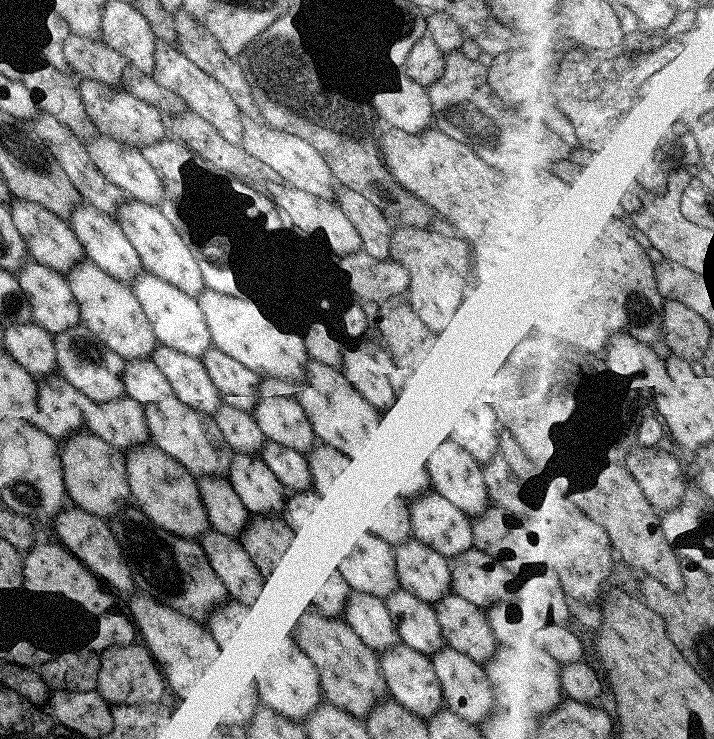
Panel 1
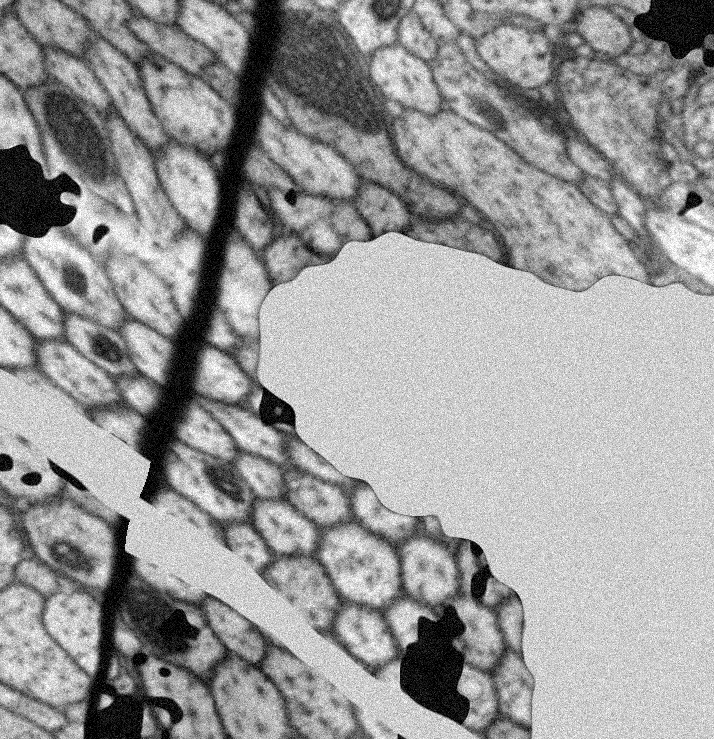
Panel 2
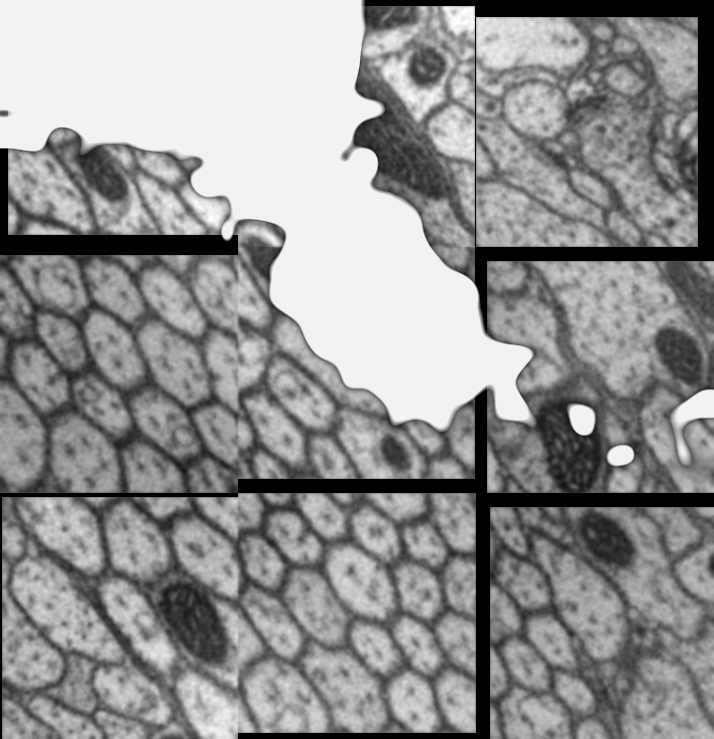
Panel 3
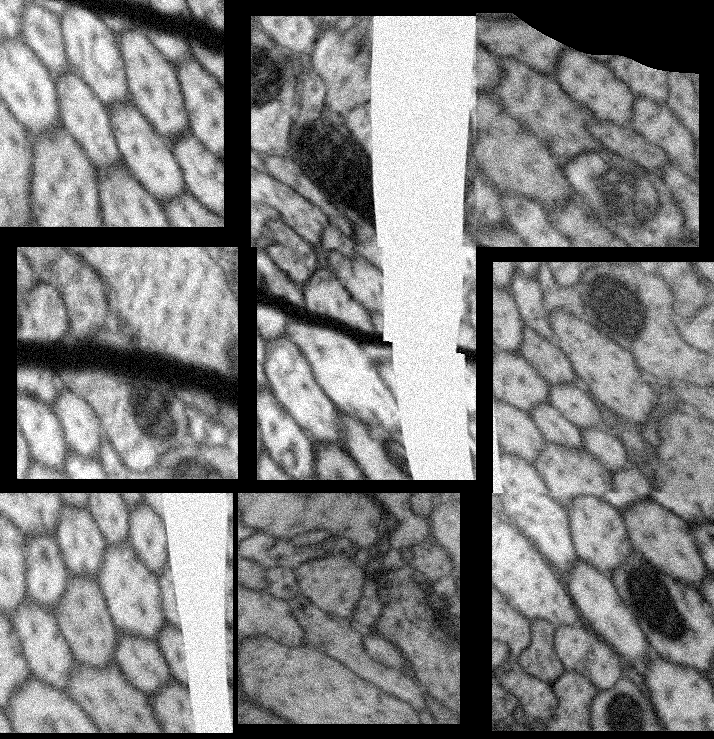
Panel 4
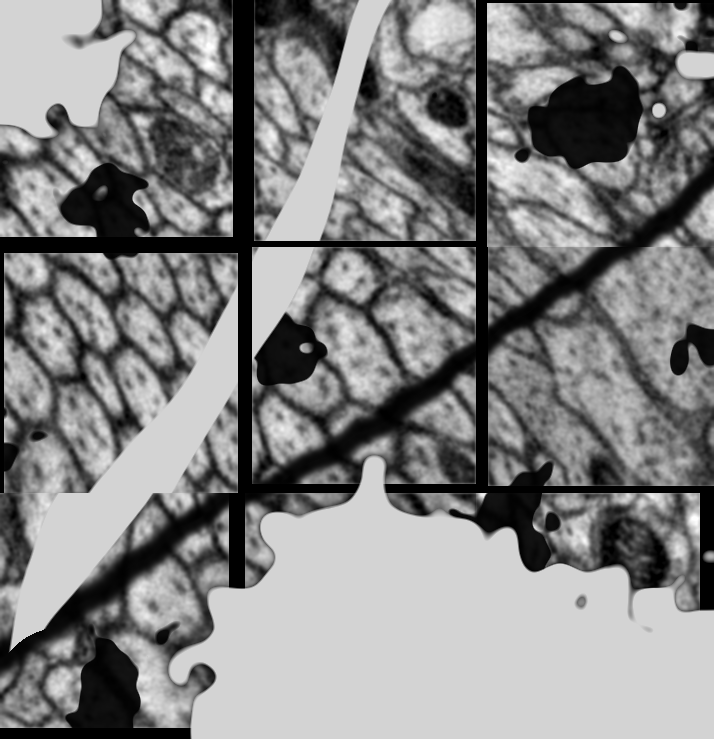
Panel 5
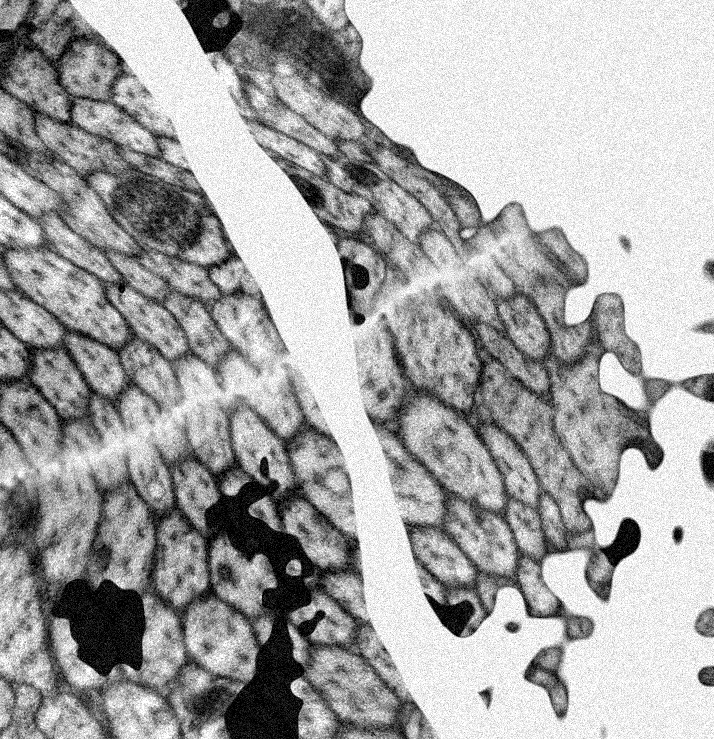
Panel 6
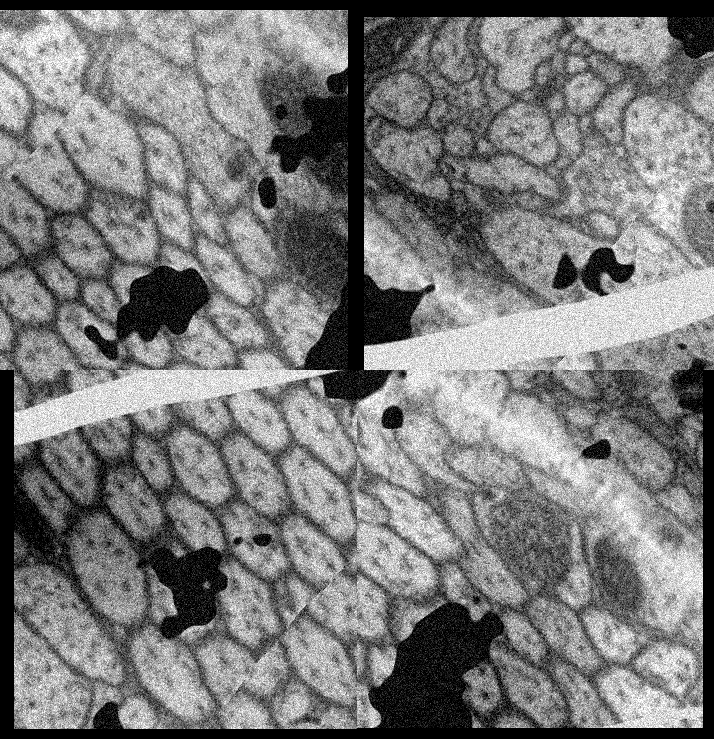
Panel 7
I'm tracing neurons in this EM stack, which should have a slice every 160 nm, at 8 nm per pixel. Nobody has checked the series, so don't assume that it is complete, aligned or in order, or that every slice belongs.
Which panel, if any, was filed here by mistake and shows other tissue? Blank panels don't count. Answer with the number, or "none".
none

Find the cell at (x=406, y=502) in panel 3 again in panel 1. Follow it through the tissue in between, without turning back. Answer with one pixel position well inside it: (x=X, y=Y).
(x=338, y=416)

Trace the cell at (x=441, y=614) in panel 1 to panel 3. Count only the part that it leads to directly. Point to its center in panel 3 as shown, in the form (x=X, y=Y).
(x=462, y=641)

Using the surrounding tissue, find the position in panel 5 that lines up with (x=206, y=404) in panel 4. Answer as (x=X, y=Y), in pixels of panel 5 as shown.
(x=659, y=457)

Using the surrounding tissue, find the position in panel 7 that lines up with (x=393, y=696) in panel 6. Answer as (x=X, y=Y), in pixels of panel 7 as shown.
(x=60, y=343)

